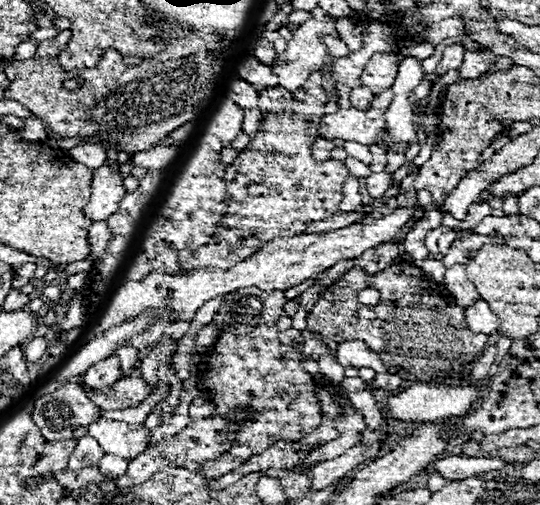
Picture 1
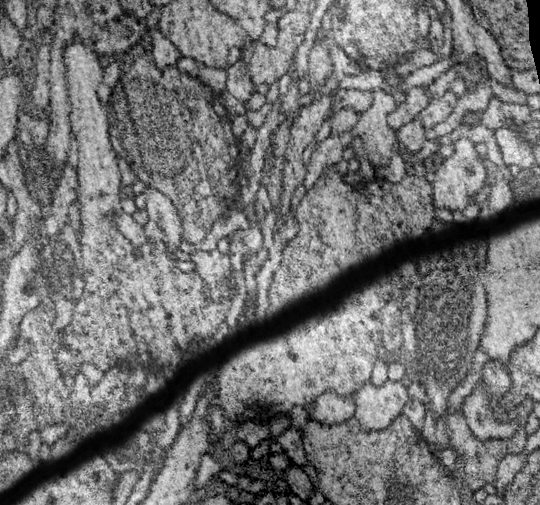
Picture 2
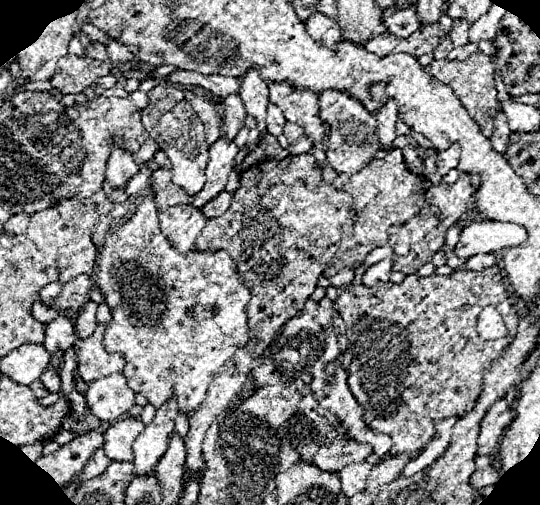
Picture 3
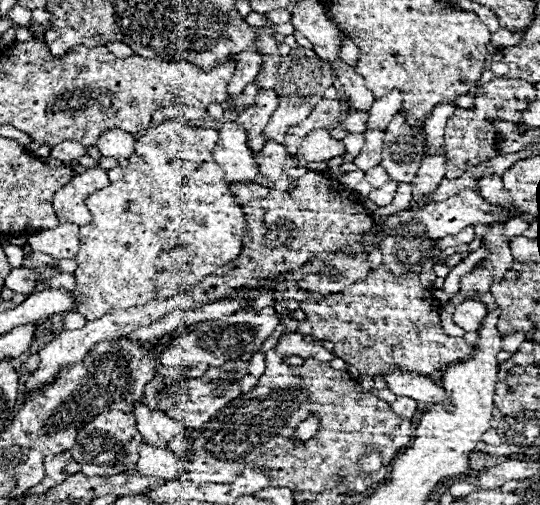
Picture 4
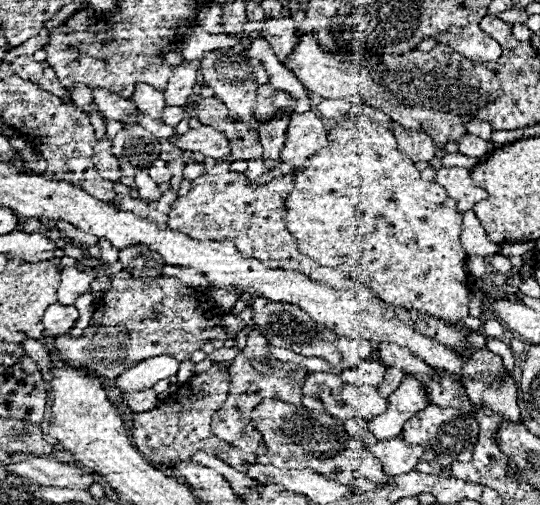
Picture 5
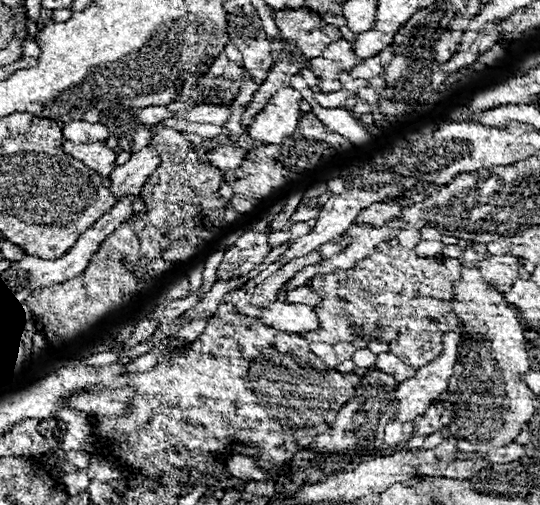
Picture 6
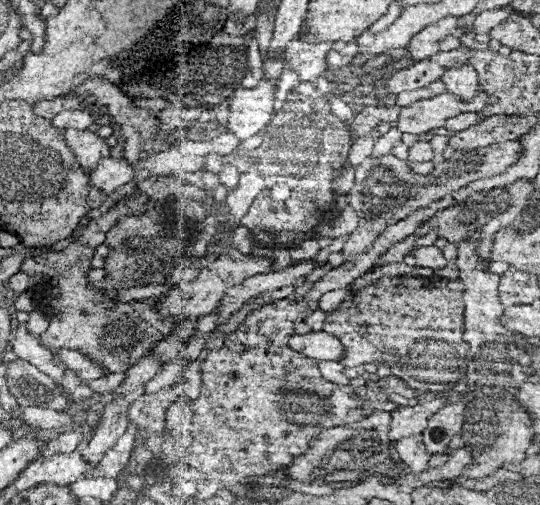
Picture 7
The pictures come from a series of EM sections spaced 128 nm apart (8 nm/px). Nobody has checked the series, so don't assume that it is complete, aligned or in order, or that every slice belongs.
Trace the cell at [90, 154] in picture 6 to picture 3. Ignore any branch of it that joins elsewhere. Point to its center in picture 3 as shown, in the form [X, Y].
[93, 363]

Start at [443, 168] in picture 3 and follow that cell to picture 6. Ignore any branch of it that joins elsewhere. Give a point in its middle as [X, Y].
[534, 304]

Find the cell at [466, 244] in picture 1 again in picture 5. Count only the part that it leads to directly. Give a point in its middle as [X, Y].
[30, 248]

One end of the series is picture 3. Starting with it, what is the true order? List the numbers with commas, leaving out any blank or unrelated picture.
3, 4, 5, 1, 2, 7, 6

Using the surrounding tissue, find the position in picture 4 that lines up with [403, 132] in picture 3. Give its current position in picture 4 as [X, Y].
[449, 264]

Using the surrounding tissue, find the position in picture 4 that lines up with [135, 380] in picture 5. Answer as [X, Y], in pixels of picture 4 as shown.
[404, 380]

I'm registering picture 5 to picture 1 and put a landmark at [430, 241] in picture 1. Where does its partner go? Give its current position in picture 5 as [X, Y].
[98, 249]

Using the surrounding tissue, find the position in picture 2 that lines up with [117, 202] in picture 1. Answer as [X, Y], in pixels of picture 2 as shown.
[356, 395]

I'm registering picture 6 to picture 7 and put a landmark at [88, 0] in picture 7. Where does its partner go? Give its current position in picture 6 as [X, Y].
[95, 11]

